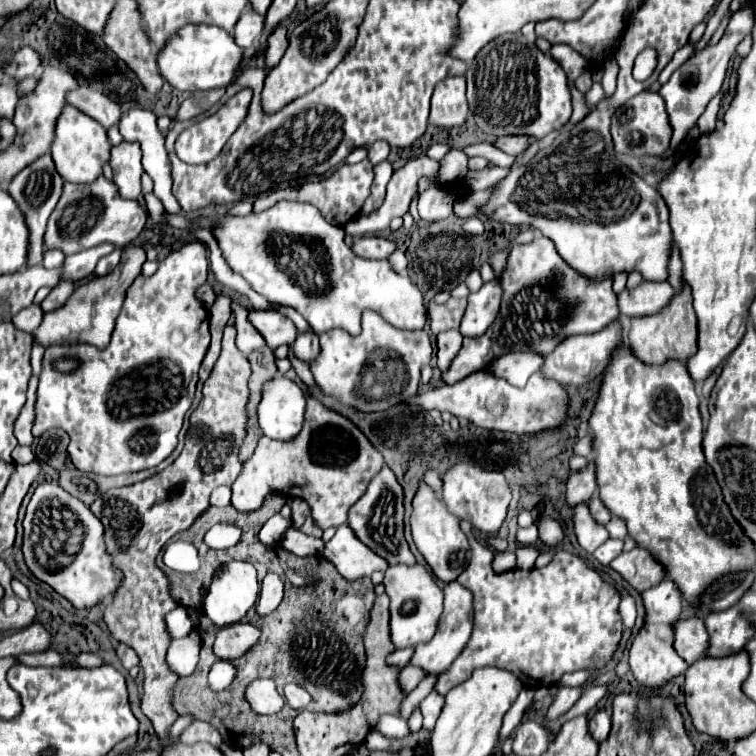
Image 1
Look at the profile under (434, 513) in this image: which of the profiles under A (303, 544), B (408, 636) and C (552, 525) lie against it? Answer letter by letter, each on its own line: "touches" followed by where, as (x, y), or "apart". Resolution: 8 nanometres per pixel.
A: apart
B: touches (433, 573)
C: apart

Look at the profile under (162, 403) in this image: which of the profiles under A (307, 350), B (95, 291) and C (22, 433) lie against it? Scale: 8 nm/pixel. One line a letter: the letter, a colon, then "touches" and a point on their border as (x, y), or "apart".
A: apart
B: touches (112, 331)
C: touches (35, 410)

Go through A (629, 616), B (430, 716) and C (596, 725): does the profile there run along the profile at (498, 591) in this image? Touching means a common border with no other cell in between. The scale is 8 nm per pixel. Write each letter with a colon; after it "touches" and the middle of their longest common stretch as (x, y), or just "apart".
A: touches (619, 613)
B: touches (438, 692)
C: apart

